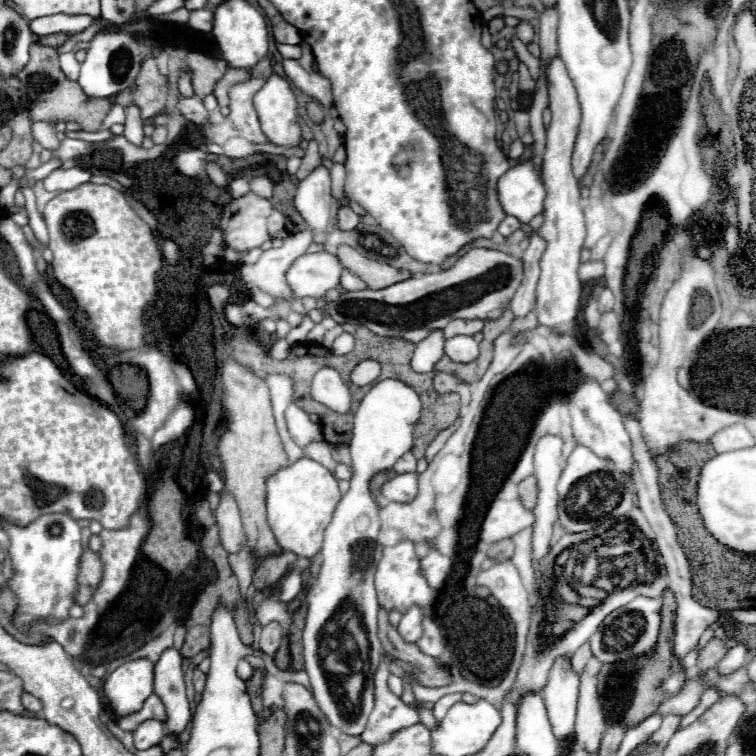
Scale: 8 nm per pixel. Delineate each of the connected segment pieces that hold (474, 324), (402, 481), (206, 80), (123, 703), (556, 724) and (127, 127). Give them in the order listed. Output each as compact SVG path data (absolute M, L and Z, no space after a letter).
M456 319L456 321L452 321L444 327L444 339L456 337L456 335L476 335L476 333L482 331L482 325L484 323L480 319L472 319L472 321Z
M406 473L406 475L396 475L390 481L386 481L380 489L380 493L388 499L388 501L400 501L400 503L408 503L416 497L416 473Z
M188 53L186 55L188 67L192 69L192 85L194 93L204 99L214 91L214 85L224 77L224 71L228 69L228 63L222 57L208 57L204 53Z
M136 659L120 665L104 681L104 693L118 717L128 717L142 709L144 701L154 693L152 663Z
M558 657L548 673L548 683L544 687L544 703L558 739L566 739L574 733L578 695L580 673L574 671L568 657Z
M126 107L126 123L124 123L124 137L132 143L132 145L142 145L144 139L144 121L140 119L140 111L138 107Z

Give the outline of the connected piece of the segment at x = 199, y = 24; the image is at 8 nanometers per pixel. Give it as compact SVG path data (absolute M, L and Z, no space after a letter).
M198 9L198 11L192 11L188 25L190 25L194 31L210 33L212 27L214 27L214 11L212 11L212 9Z

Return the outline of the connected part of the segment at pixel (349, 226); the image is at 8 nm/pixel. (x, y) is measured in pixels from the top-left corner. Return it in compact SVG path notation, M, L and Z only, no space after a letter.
M348 207L338 209L338 227L342 231L354 231L358 227L358 223L360 223L360 217L352 209L348 209Z

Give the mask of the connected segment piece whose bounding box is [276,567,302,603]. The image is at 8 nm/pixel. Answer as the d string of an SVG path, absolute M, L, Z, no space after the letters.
M296 567L296 569L290 573L288 581L282 585L282 589L280 589L280 593L278 593L276 599L288 603L288 601L292 601L300 591L302 591L302 567Z

